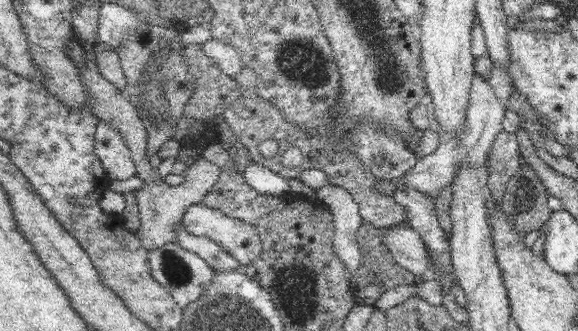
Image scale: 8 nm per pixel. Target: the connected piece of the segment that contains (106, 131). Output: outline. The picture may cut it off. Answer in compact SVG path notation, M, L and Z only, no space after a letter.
M102 119L97 122L94 148L110 180L126 180L136 176L137 170L125 139L112 124Z

